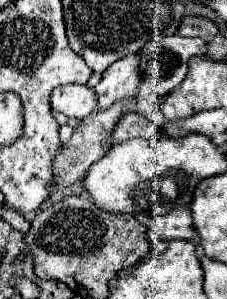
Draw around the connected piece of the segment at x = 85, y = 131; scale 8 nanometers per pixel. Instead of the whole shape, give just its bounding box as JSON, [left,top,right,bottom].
[55,99,135,187]

